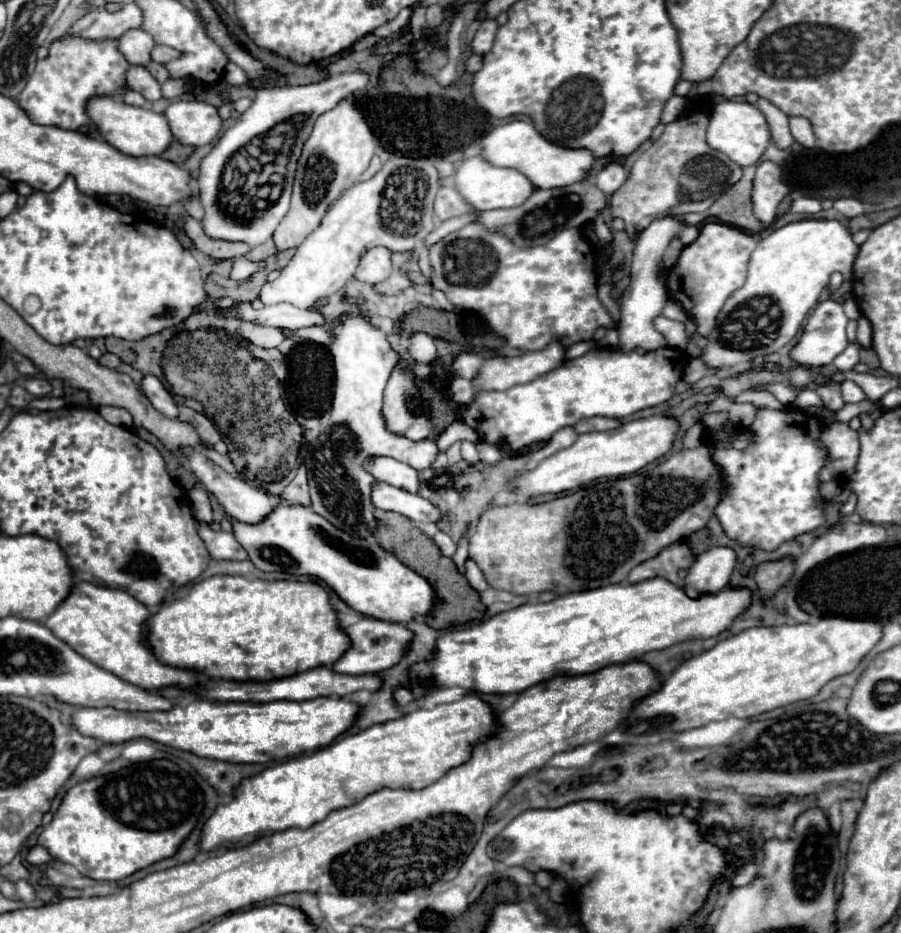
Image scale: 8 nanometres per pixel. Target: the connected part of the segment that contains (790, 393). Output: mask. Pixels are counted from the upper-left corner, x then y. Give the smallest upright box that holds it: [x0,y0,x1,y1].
[769,383,795,405]

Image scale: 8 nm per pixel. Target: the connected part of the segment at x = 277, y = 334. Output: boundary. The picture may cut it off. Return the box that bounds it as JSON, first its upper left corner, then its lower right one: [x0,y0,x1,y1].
[241,321,287,347]

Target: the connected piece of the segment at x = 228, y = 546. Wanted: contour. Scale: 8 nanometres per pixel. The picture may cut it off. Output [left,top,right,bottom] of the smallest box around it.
[197,521,249,561]

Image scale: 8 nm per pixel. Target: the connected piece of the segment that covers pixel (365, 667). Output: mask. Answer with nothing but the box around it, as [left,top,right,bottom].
[333,617,413,675]

